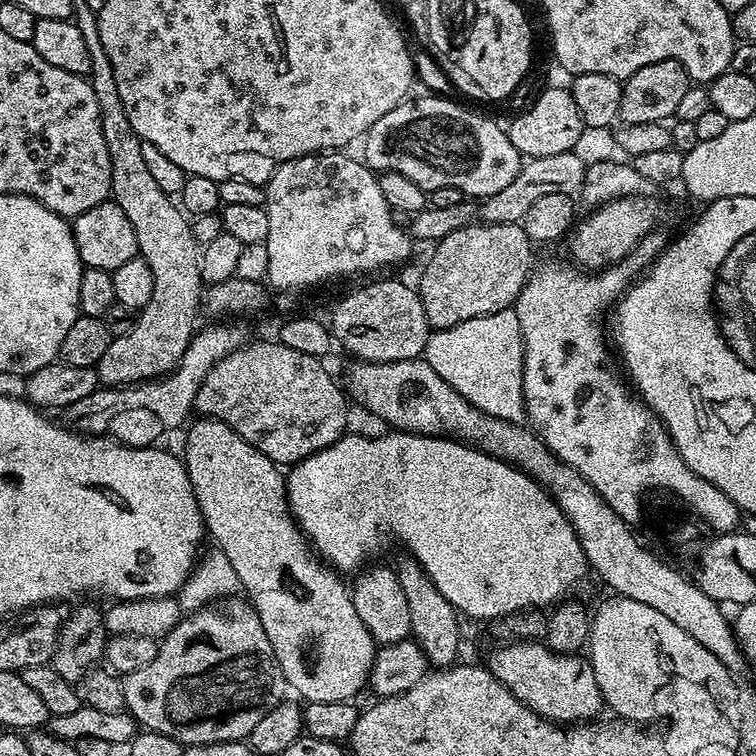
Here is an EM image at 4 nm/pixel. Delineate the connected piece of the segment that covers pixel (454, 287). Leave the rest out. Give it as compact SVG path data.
M473 222L462 230L454 230L454 234L446 234L435 245L432 257L420 276L418 291L420 301L426 310L429 329L458 326L458 322L466 322L470 318L482 318L486 314L494 314L498 310L506 310L515 305L520 291L534 271L532 251L534 245L520 224L485 224Z

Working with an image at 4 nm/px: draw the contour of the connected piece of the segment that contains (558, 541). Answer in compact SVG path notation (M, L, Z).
M388 430L385 436L372 437L345 434L330 446L291 465L286 476L286 483L288 507L296 519L296 523L299 524L300 531L308 537L313 549L331 567L344 574L352 571L355 573L371 561L368 559L383 546L387 536L393 536L394 539L401 540L412 551L409 552L411 559L424 567L426 574L430 574L434 586L438 586L438 590L456 608L457 613L463 614L465 617L468 615L473 616L476 620L491 622L501 616L512 615L515 611L524 609L551 609L553 606L559 605L567 597L564 595L590 572L589 560L580 545L576 528L565 518L564 512L556 505L556 501L531 476L521 472L519 468L497 460L495 456L489 456L487 452L482 452L479 448L471 447L459 440L443 436L421 436L414 432L399 430Z

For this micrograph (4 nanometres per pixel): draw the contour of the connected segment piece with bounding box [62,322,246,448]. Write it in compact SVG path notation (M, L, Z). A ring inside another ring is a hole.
M212 322L209 328L201 327L188 343L186 354L176 363L172 371L167 372L165 376L155 380L142 380L134 384L123 386L97 386L92 394L81 398L78 402L63 409L62 420L67 427L89 436L106 436L109 435L113 440L120 441L121 444L131 448L151 448L164 436L164 432L172 432L175 428L183 429L189 423L196 407L196 394L198 386L206 378L212 367L226 354L234 350L243 348L246 343L244 337L244 328L240 322Z

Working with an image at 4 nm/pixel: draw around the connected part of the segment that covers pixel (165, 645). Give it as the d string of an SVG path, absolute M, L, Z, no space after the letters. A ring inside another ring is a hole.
M228 598L219 606L205 606L188 614L192 616L185 615L174 626L174 630L170 630L159 641L157 653L149 665L122 676L120 684L124 707L141 729L167 736L172 732L162 708L164 694L166 690L170 690L170 718L174 718L174 722L194 722L194 726L180 728L176 732L178 743L187 746L231 740L247 741L250 730L258 726L262 714L285 699L284 675L278 667L278 658L274 658L270 638L266 638L266 630L262 630L262 622L249 601L236 599L238 598Z

